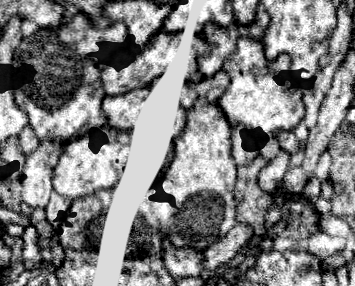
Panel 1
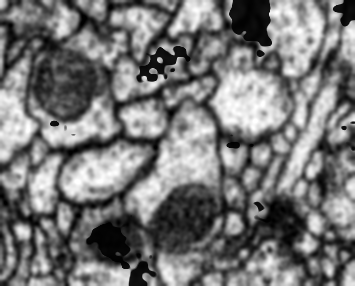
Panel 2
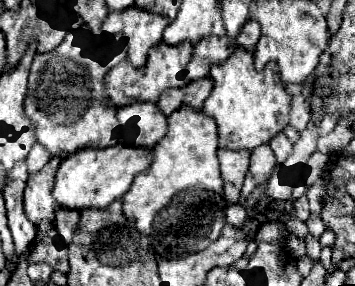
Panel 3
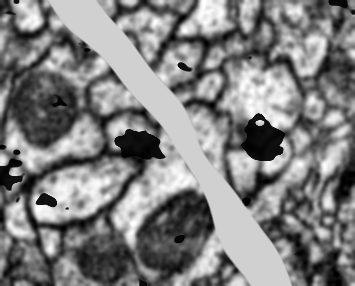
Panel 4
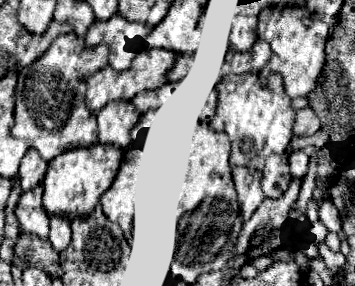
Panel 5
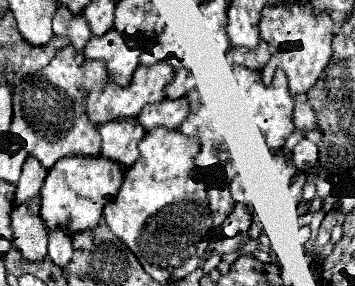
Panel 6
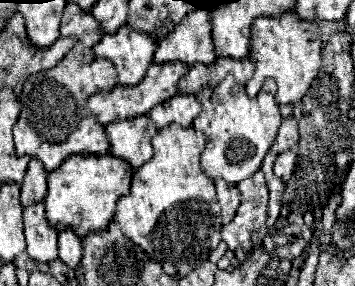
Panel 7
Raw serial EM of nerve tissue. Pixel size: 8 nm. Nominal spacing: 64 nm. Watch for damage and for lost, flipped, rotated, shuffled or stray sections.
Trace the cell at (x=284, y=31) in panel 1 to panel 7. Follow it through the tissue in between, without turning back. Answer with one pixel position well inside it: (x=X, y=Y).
(x=288, y=50)

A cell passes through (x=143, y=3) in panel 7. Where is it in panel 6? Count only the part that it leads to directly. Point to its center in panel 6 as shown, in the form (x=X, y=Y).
(x=142, y=16)

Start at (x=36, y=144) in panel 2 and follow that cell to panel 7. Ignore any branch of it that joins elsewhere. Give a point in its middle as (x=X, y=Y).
(x=34, y=189)

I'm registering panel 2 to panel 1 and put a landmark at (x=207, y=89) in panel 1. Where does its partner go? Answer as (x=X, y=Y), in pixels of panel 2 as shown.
(x=197, y=86)

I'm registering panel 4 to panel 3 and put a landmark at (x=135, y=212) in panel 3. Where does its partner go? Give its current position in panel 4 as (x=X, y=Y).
(x=124, y=219)

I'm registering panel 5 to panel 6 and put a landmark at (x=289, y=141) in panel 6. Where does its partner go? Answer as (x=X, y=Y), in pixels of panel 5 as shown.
(x=285, y=153)

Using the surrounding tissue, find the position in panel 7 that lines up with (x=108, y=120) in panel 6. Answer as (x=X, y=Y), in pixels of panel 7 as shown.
(x=118, y=115)

